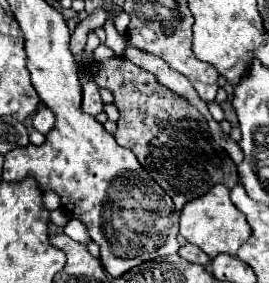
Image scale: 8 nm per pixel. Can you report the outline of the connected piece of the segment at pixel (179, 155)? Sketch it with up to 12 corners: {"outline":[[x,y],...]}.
{"outline":[[124,57],[92,65],[132,149],[176,211],[234,161],[206,119]]}

